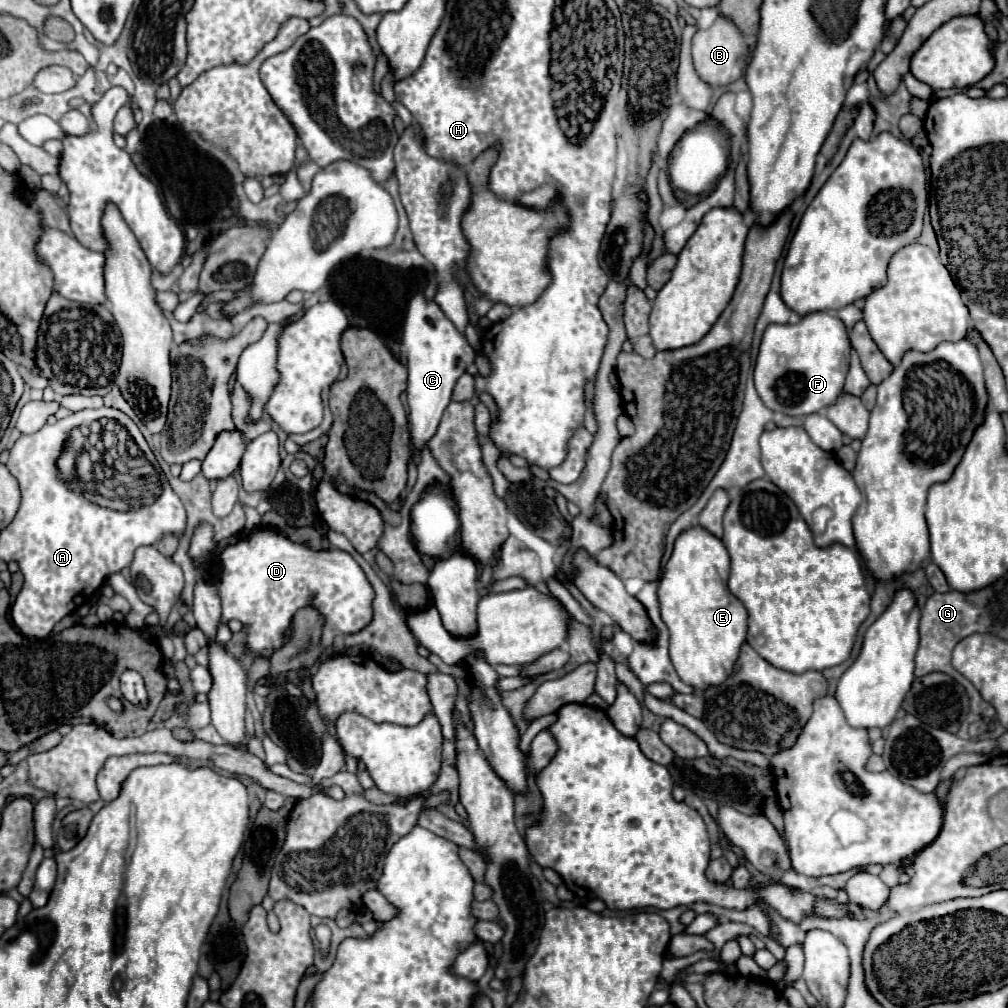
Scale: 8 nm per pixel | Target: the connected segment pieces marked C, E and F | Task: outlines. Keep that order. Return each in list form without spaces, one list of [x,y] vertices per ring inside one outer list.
[[[419,293],[411,299],[409,309],[407,309],[407,319],[405,319],[405,327],[403,327],[403,347],[407,349],[407,369],[409,369],[409,383],[407,383],[407,403],[409,403],[409,423],[411,423],[411,443],[415,443],[417,447],[425,447],[427,441],[435,435],[441,415],[445,411],[445,407],[451,401],[451,393],[453,387],[457,383],[457,379],[465,373],[465,369],[473,363],[475,359],[475,351],[471,349],[471,345],[467,343],[467,339],[453,327],[453,323],[449,323],[449,319],[445,319],[443,311],[431,301],[427,303],[425,297]]]
[[[691,527],[675,541],[673,555],[659,581],[661,619],[669,629],[669,655],[683,683],[695,691],[721,685],[737,663],[747,635],[747,611],[727,589],[729,553],[721,539],[703,527]]]
[[[829,311],[805,315],[795,325],[767,327],[755,363],[755,387],[761,401],[785,415],[811,415],[833,405],[849,371],[851,341],[843,321]]]

